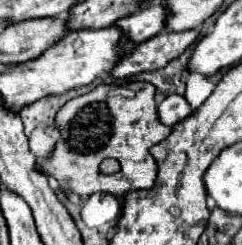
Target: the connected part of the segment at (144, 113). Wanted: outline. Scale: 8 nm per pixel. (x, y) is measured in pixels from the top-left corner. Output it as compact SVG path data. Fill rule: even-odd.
M143 83L135 97L111 97L109 85L99 85L87 95L71 99L55 117L59 139L49 159L37 165L39 173L57 179L61 191L77 197L91 197L93 193L109 193L123 197L129 191L151 189L155 185L155 159L149 149L169 137L171 127L163 125L157 117L155 87ZM103 159L117 159L121 169L105 175L99 165Z

